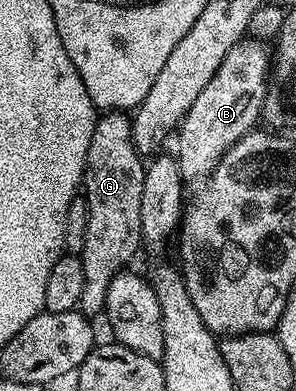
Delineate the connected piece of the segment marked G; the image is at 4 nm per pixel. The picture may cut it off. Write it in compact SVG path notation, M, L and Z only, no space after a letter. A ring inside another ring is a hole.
M110 111L102 114L95 125L95 133L91 137L91 145L87 149L85 162L85 177L83 180L83 196L89 206L87 217L86 240L80 254L83 265L83 294L79 297L77 306L82 315L100 316L105 310L107 289L111 281L130 266L129 263L142 250L141 226L139 225L139 205L143 194L143 177L145 163L143 157L135 149L133 140L133 121L128 114Z

